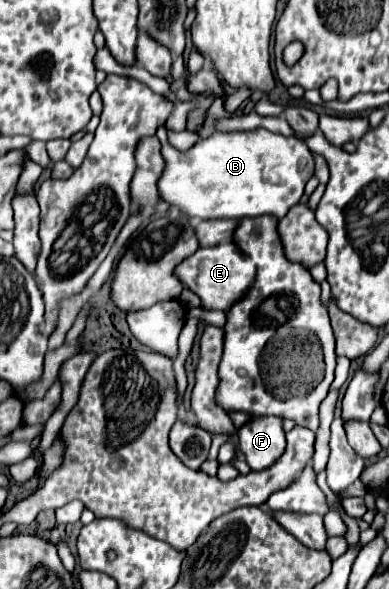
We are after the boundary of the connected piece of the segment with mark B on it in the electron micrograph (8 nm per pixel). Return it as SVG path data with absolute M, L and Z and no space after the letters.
M161 125L156 136L161 143L161 155L165 159L165 169L157 181L159 197L169 207L177 207L189 219L243 219L243 217L259 217L259 215L275 215L283 219L285 213L297 205L303 195L305 183L313 175L313 155L307 145L295 137L283 137L279 133L271 133L263 127L253 131L231 131L231 133L213 133L207 139L199 139L191 149L179 151L169 145L167 130Z

